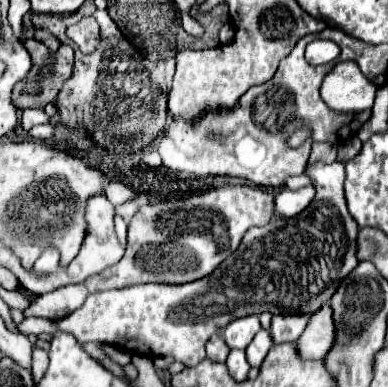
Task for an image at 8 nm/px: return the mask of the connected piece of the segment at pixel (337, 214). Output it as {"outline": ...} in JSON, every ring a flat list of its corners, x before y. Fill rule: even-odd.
{"outline":[[316,162,306,170,306,174,316,182,316,198,314,204,310,204,302,214,294,218,278,218,270,220,266,226,254,226,250,228,238,250,230,254,222,266,214,270,212,276,206,276,202,280,194,280,190,284,138,284,130,288,120,290,106,290,90,294,88,300,74,310,72,314,60,318,60,320,48,320,48,318,28,317,20,324,16,324,16,330,30,336,39,336,42,333,54,334,54,332,66,332,72,334,80,344,84,342,100,342,100,344,114,344,124,348,130,354,146,354,146,356,172,356,174,360,182,362,184,366,196,366,200,360,204,360,204,344,210,340,212,334,226,328,228,322,260,314,260,312,274,312,274,314,304,314,310,312,312,318,308,326,302,332,302,338,298,338,296,352,304,360,322,360,326,356,326,350,330,350,334,342,334,324,332,324,332,310,328,302,342,282,346,274,350,274,358,266,356,258,356,236,358,236,358,224,350,218,346,210,344,200,344,164,342,162],[224,278,232,278,232,286,224,286]]}

